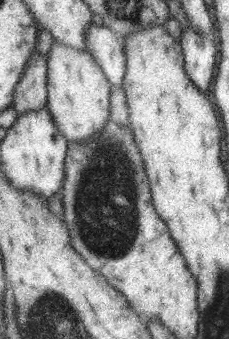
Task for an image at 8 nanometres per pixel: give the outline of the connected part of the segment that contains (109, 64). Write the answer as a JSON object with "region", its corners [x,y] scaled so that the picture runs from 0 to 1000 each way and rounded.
{"region":[[[393,68],[362,94],[367,147],[432,183],[472,242],[528,257],[546,209],[541,124],[480,83]]]}

